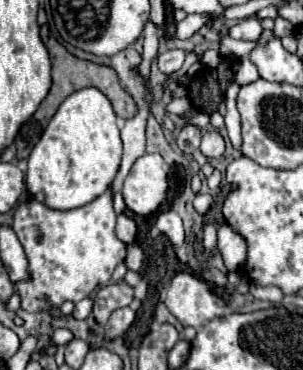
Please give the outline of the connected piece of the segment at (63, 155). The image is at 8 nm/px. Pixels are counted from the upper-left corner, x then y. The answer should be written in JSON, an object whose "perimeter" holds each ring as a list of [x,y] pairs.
{"perimeter":[[[94,87],[80,89],[58,107],[32,149],[28,157],[26,189],[30,197],[50,209],[78,209],[108,191],[120,169],[120,159],[122,139],[110,101]]]}

